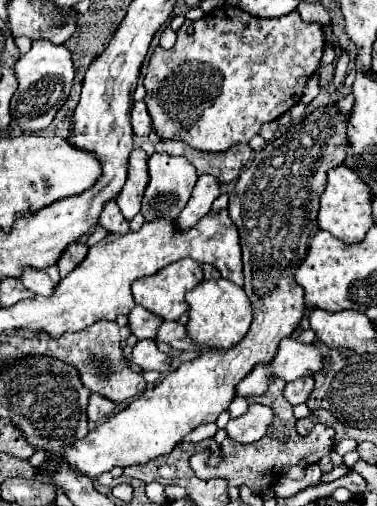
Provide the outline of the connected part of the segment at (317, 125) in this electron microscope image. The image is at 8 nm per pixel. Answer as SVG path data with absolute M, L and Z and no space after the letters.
M337 104L321 106L319 110L313 110L301 120L291 120L289 114L281 116L277 120L279 122L279 130L275 134L277 138L271 140L269 146L263 146L253 156L253 160L245 166L233 188L233 194L229 198L229 216L239 228L241 250L243 250L243 276L245 276L243 288L253 306L253 322L247 336L239 344L231 346L225 354L215 352L215 348L205 350L197 358L183 362L175 372L169 372L161 380L161 384L157 384L155 388L147 388L125 410L105 420L85 438L77 440L73 446L67 446L63 450L63 460L67 462L67 466L75 468L77 472L83 472L89 478L97 478L99 474L109 472L115 466L127 468L169 454L175 448L175 444L179 444L183 436L187 436L193 428L205 422L215 422L217 416L223 410L227 410L227 406L235 398L235 388L239 380L243 380L243 376L247 376L247 372L251 372L255 364L269 364L275 358L279 342L295 332L299 320L305 314L303 288L295 282L295 272L309 250L311 236L319 232L317 226L319 196L323 194L323 188L327 184L327 172L331 168L341 166L347 158L347 146L349 146L347 120L349 116L339 112Z

